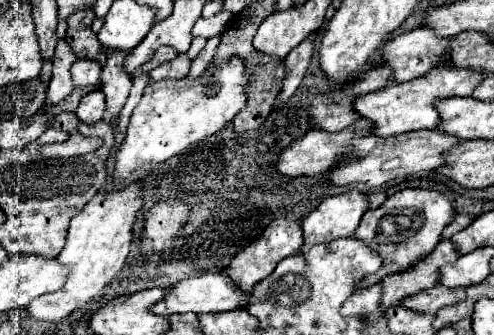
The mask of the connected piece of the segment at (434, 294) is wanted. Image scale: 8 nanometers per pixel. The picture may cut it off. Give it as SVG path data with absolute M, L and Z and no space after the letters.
M432 286L422 290L416 296L408 296L400 302L400 306L418 312L418 314L436 314L442 306L454 306L466 298L464 290L452 290L446 286Z

